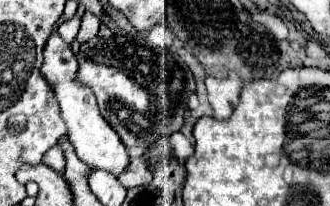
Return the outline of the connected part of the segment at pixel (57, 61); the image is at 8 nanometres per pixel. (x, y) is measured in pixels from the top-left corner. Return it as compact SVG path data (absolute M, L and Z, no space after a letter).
M52 31L52 35L48 37L48 41L44 45L42 77L54 89L54 97L60 105L60 115L62 115L64 123L68 125L68 139L84 163L92 165L94 169L106 169L106 171L118 175L128 167L128 161L130 161L126 147L122 145L118 133L100 115L92 89L82 85L78 81L76 73L78 73L76 55L72 53L70 45L66 45L66 41L62 41L62 37L56 31Z

